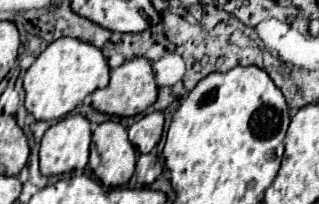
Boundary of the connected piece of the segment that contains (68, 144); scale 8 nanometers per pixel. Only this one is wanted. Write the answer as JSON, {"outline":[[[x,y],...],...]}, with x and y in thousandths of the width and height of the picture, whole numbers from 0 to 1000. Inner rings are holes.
{"outline":[[[216,559],[179,608],[166,608],[122,735],[129,853],[204,853],[229,833],[260,833],[279,784],[285,706],[285,608],[254,559]]]}

